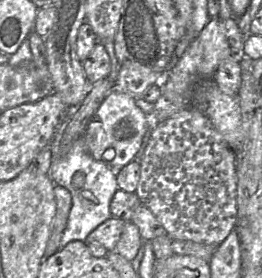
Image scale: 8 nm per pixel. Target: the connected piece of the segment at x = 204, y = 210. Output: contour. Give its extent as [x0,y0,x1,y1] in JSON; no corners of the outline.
[110,109,237,245]

